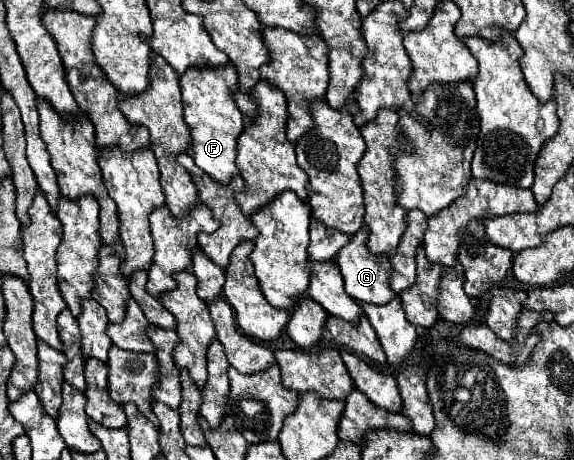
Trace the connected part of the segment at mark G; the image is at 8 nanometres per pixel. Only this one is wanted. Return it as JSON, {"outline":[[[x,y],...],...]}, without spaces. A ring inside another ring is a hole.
{"outline":[[[360,229],[356,235],[352,235],[350,243],[338,253],[338,267],[346,283],[346,293],[352,295],[358,301],[372,303],[372,305],[386,305],[390,299],[396,297],[396,293],[390,289],[390,275],[392,275],[392,265],[388,257],[384,255],[374,255],[366,247],[368,243],[368,229]]]}

